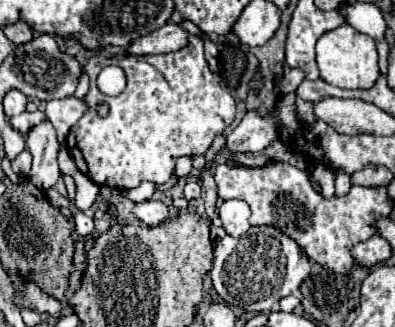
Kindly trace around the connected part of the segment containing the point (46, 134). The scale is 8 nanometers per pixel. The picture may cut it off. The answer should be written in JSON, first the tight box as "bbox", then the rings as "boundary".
{"bbox":[27,119,61,191],"boundary":[[[45,119],[39,125],[29,129],[27,147],[33,155],[33,167],[29,171],[29,181],[43,191],[51,189],[61,177],[61,171],[57,167],[59,141],[57,141],[55,129],[51,127],[51,121]]]}

